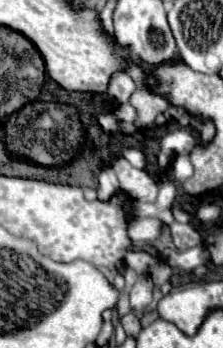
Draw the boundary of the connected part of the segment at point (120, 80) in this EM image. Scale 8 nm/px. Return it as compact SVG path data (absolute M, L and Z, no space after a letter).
M115 71L111 75L111 81L109 81L109 97L119 101L119 103L127 103L127 99L131 97L131 93L135 91L135 83L133 79L125 73L125 71Z

